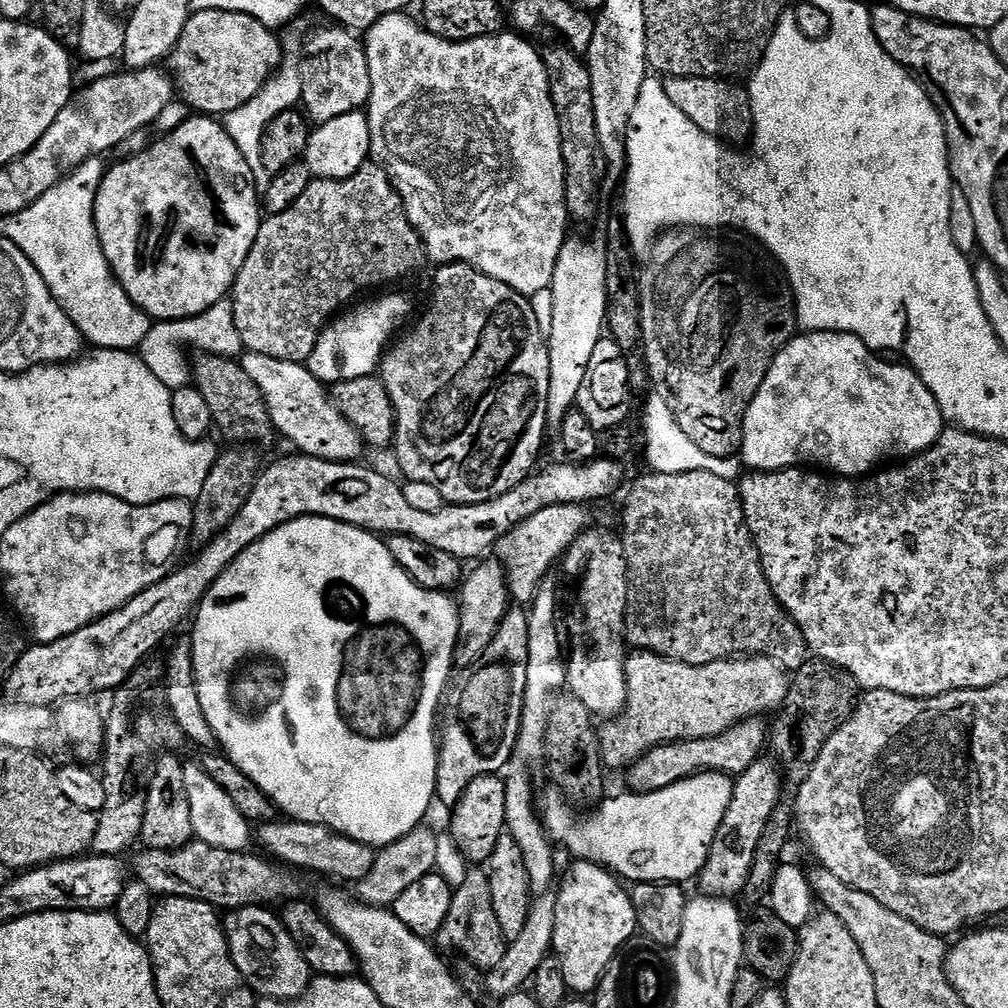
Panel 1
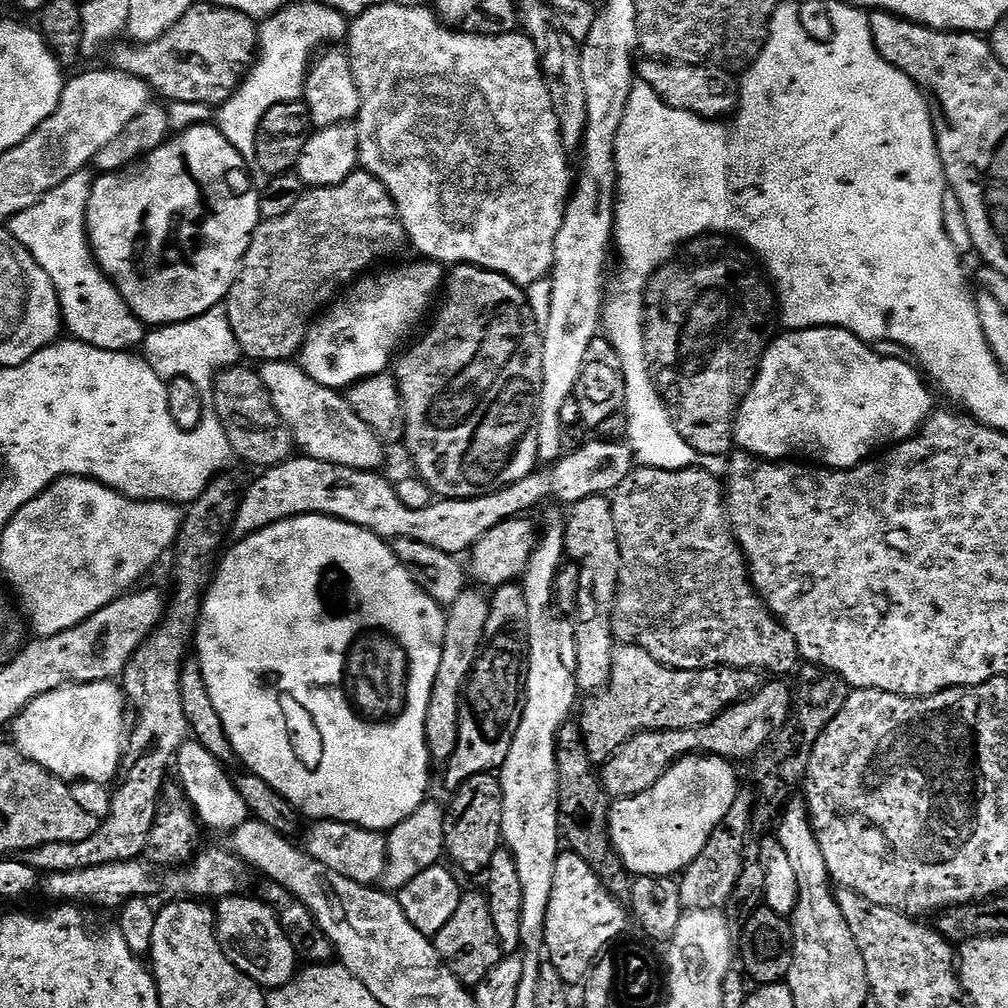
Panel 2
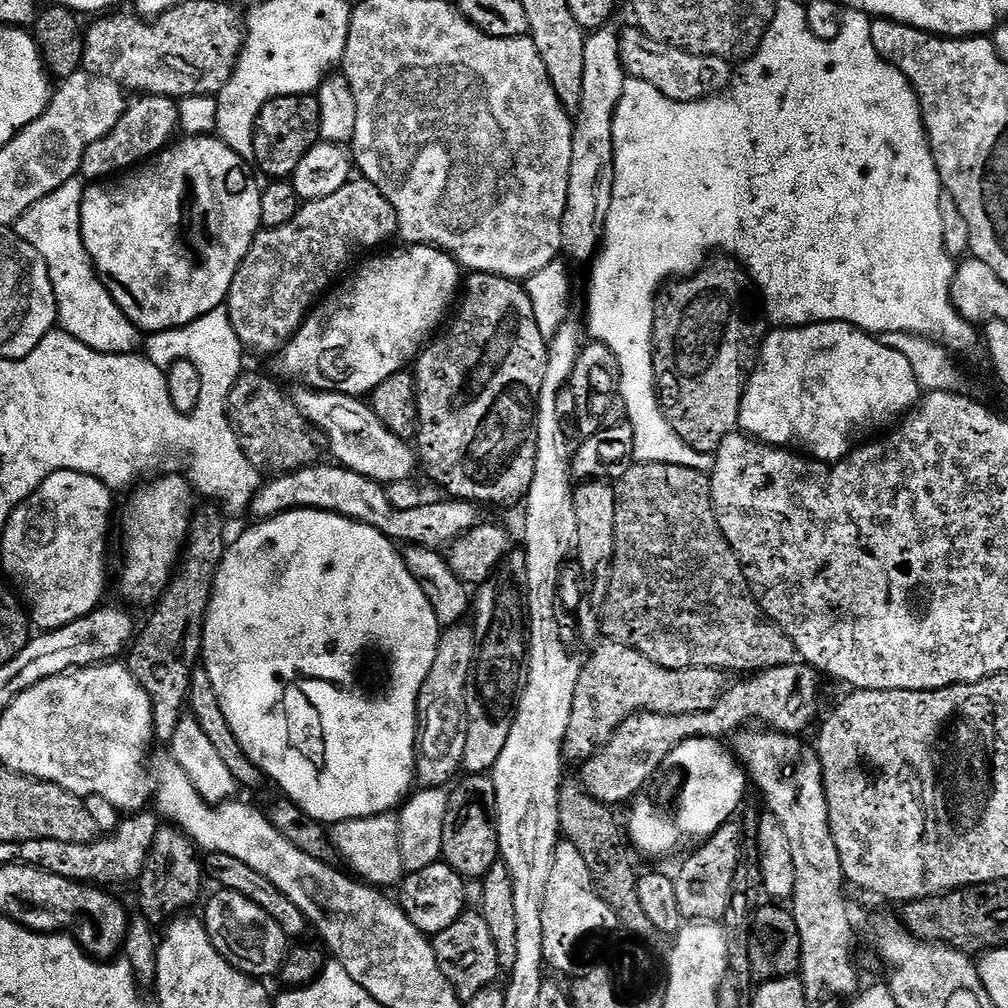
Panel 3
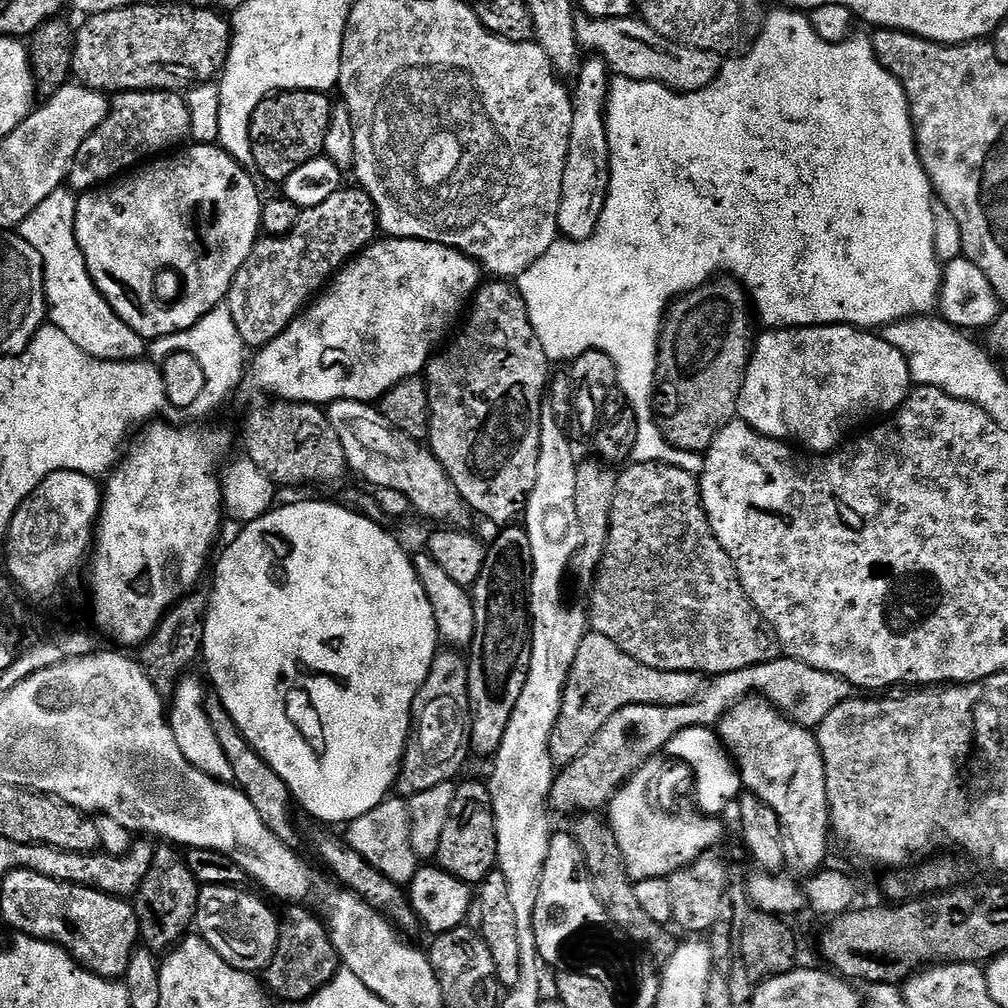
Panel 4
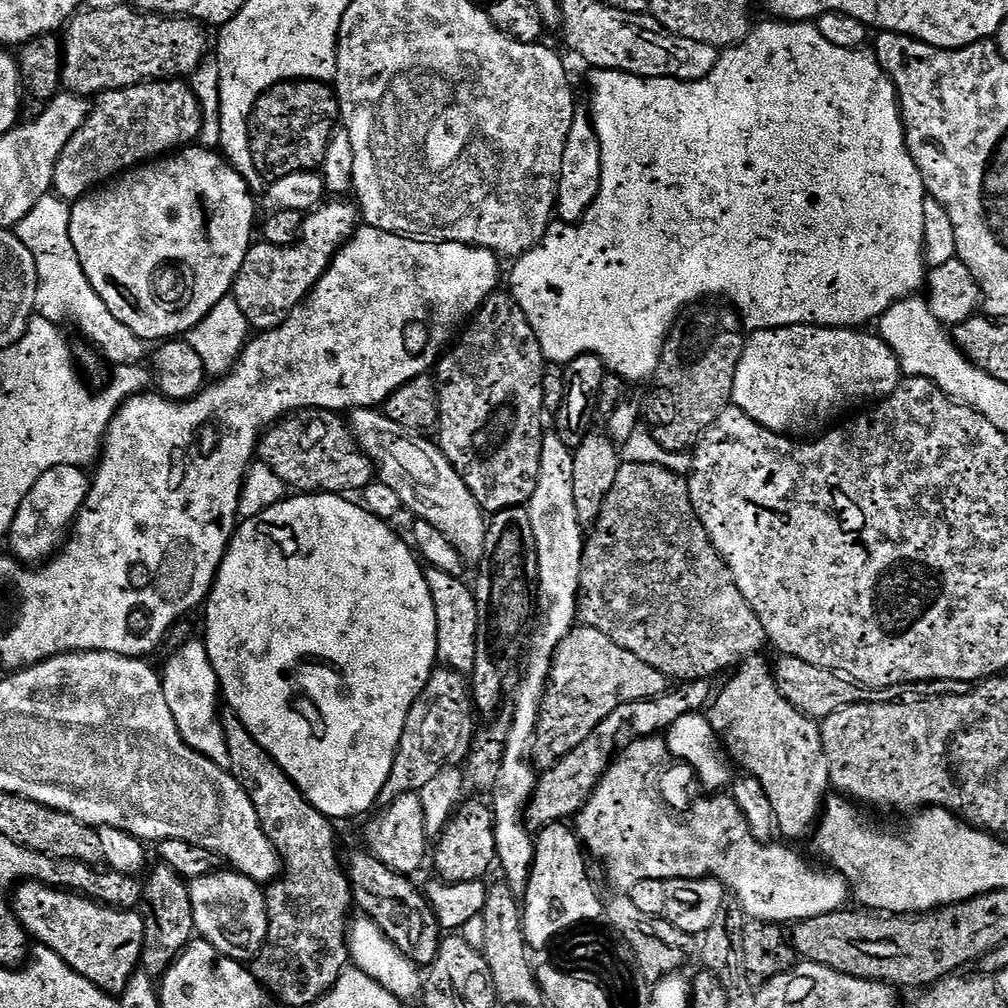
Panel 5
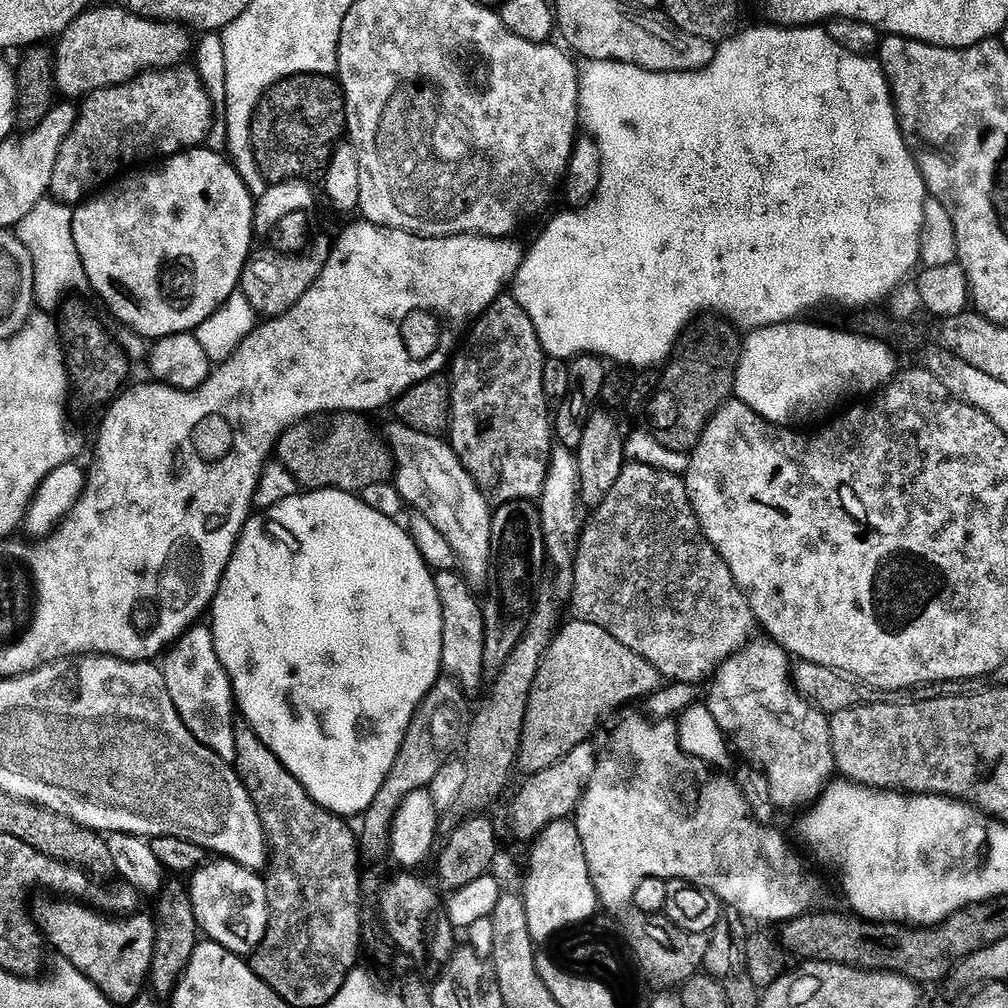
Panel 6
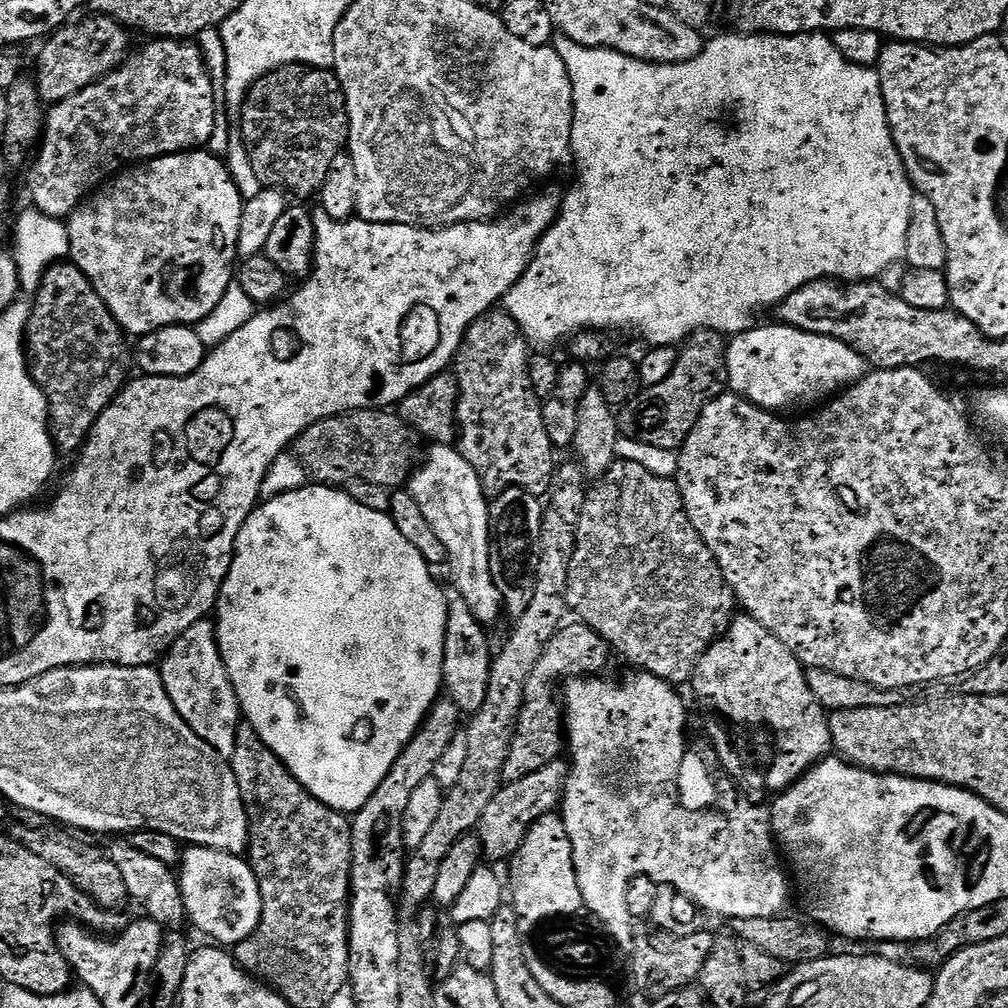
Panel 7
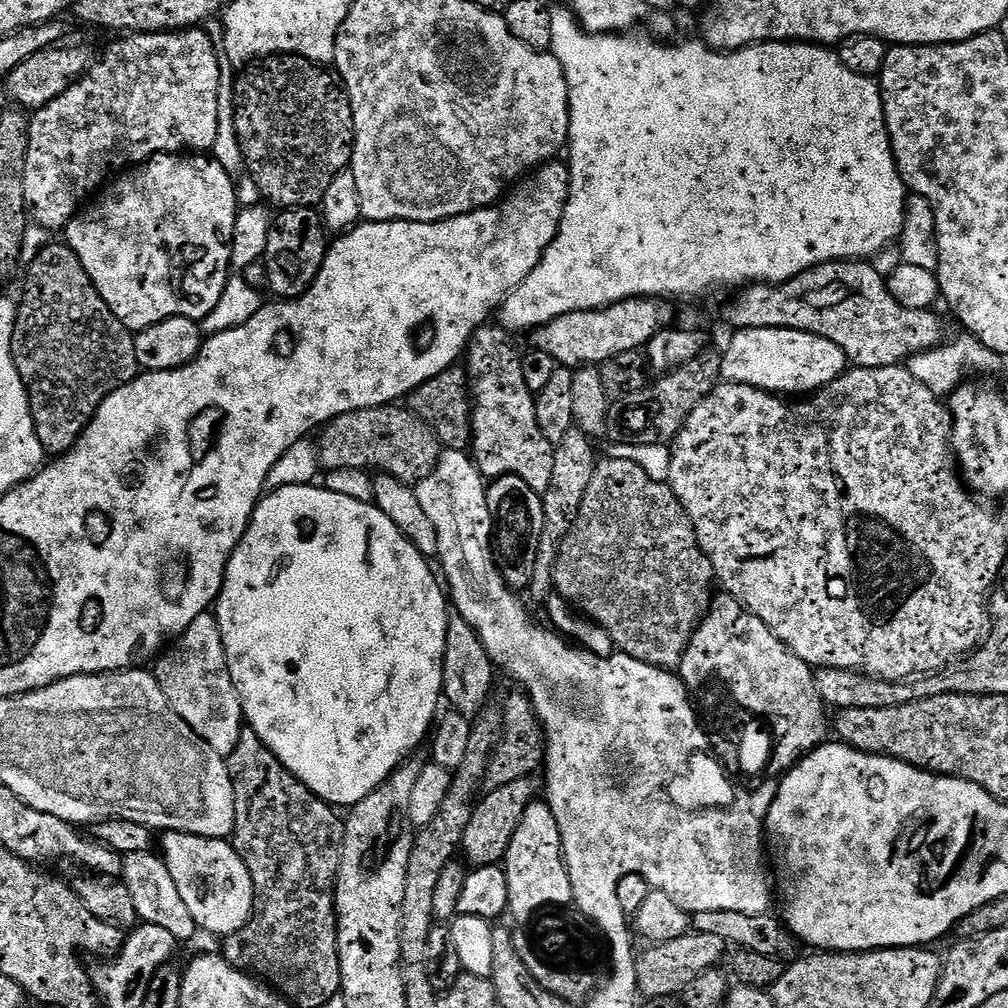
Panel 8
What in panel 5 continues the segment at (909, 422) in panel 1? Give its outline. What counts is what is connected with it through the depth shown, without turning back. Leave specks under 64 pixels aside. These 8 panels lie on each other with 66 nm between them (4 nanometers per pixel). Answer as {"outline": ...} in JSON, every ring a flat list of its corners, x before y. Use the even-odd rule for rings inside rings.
{"outline":[[799,324,751,333,745,339,742,358,734,374,732,404,750,414,754,422,781,434,812,438,823,433,829,425,841,419,839,416,843,412,851,413,864,406,859,404,864,404,867,400,879,402,900,385,902,373,898,357,878,335,867,336,864,332,867,331]]}

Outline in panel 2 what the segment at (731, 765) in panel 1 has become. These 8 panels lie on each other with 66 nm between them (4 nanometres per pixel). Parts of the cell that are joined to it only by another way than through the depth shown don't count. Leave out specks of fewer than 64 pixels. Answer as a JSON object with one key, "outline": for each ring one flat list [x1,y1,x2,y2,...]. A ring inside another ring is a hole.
{"outline":[[784,682,776,683,780,684,757,687,747,698,724,711,713,724,690,730,640,732,634,738,630,738,602,766,604,789,608,791,609,797,636,796,650,790,662,778,664,772,684,756,703,754,720,756,731,762,751,761,793,718,793,689,791,692]]}

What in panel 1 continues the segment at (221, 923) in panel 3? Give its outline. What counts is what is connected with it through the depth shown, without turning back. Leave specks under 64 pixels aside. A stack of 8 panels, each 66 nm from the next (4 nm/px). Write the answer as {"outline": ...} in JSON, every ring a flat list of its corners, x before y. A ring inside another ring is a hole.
{"outline":[[267,907,242,908,229,911,223,921,228,938,228,949,234,966,244,975,257,997,269,1000,297,1000,308,991,314,980,312,968,306,962,304,949,290,938,275,911]]}

